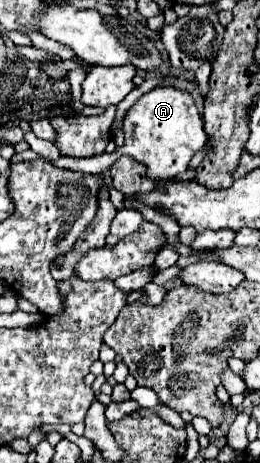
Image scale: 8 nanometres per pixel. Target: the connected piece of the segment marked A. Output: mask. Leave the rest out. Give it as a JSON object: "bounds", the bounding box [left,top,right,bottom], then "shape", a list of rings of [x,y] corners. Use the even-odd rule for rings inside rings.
{"bounds":[50,87,208,179],"shape":[[[156,87],[150,93],[142,95],[130,111],[124,115],[124,147],[116,149],[114,153],[104,153],[100,156],[87,158],[73,158],[62,156],[50,162],[63,169],[83,172],[88,174],[100,174],[110,169],[120,155],[130,155],[138,163],[144,163],[148,167],[150,179],[172,179],[178,173],[184,173],[188,169],[190,157],[200,151],[208,137],[204,133],[202,117],[194,105],[194,99],[190,93],[180,91],[176,87]]]}

